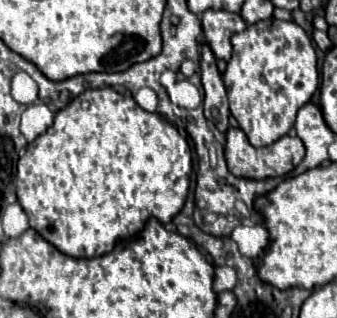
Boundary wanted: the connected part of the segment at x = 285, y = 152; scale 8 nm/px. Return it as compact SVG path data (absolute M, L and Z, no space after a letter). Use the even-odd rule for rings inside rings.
M230 126L226 130L224 156L226 156L226 162L228 162L228 170L234 176L254 178L254 180L262 180L262 178L270 178L270 176L284 176L302 160L304 152L306 152L306 148L304 148L304 144L302 144L302 140L298 136L288 136L286 134L280 140L276 140L274 144L270 144L270 146L254 148L240 128L232 128Z

